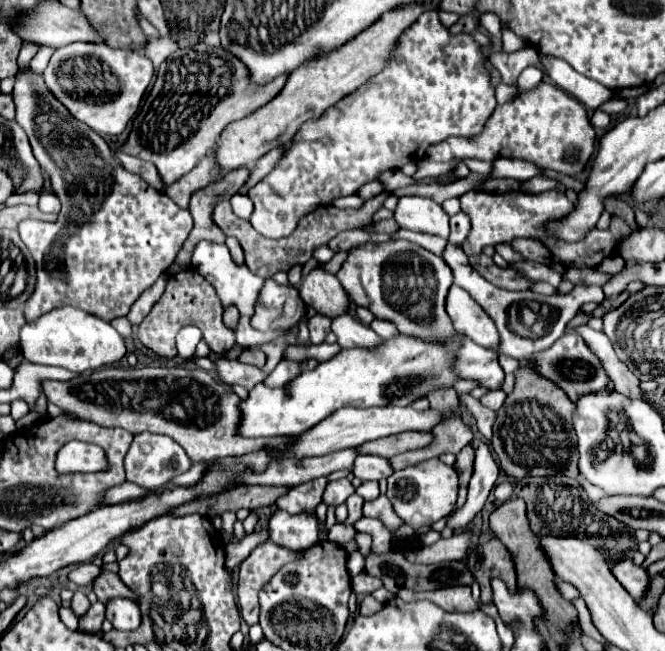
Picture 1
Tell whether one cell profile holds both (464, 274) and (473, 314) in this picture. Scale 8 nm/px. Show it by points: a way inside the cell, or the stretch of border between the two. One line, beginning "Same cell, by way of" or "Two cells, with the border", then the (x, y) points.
Two cells, with the border (455, 285), (462, 287), (469, 295), (472, 295), (472, 298), (481, 305), (485, 313), (495, 322), (500, 339), (500, 344), (498, 344), (496, 350)

